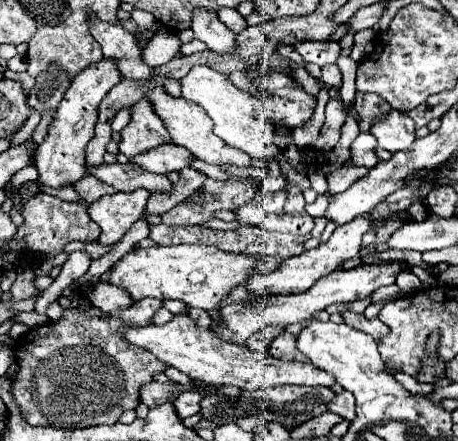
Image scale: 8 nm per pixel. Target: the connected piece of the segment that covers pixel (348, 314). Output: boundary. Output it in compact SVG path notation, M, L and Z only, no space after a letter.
M343 311L343 321L355 329L361 329L361 331L367 331L375 337L379 337L379 325L375 325L375 321L369 321L365 315L359 315L359 313L353 313L353 311Z

